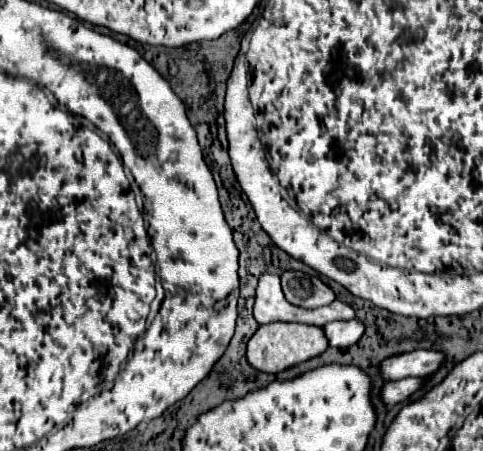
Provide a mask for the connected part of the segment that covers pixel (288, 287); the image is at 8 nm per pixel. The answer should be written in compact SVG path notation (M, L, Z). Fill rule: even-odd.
M286 271L282 275L282 291L290 303L304 309L330 305L336 299L336 293L326 283L302 271Z

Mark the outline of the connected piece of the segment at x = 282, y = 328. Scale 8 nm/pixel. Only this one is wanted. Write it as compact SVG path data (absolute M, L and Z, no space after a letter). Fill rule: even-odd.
M270 323L260 325L260 329L248 341L248 363L264 373L278 373L296 363L312 359L324 353L328 347L328 339L322 327L304 325L304 323Z

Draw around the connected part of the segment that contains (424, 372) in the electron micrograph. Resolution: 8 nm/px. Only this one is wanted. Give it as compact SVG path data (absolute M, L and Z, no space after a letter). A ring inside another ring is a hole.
M420 349L420 351L412 351L412 353L394 355L394 357L386 359L380 365L380 369L388 381L406 379L406 377L428 377L442 367L444 359L446 359L446 355L442 351Z

